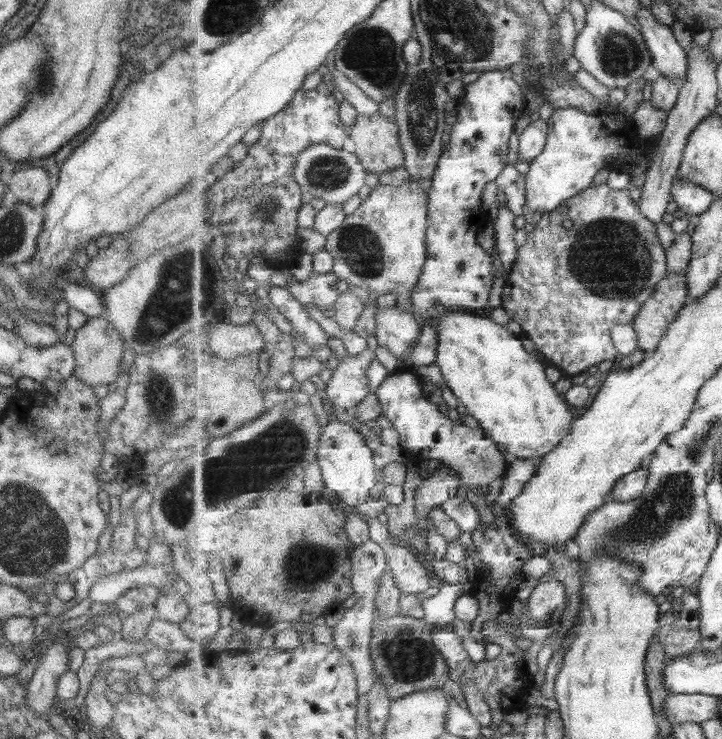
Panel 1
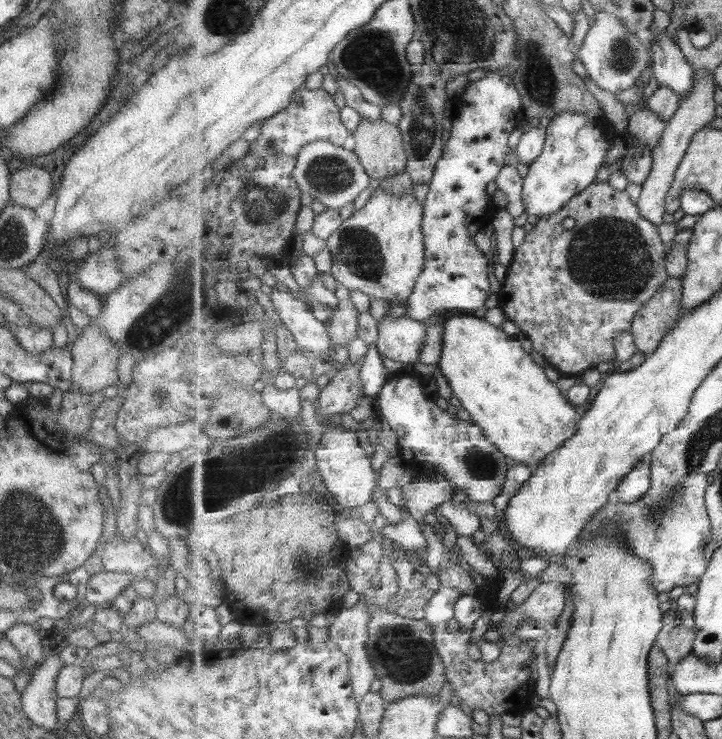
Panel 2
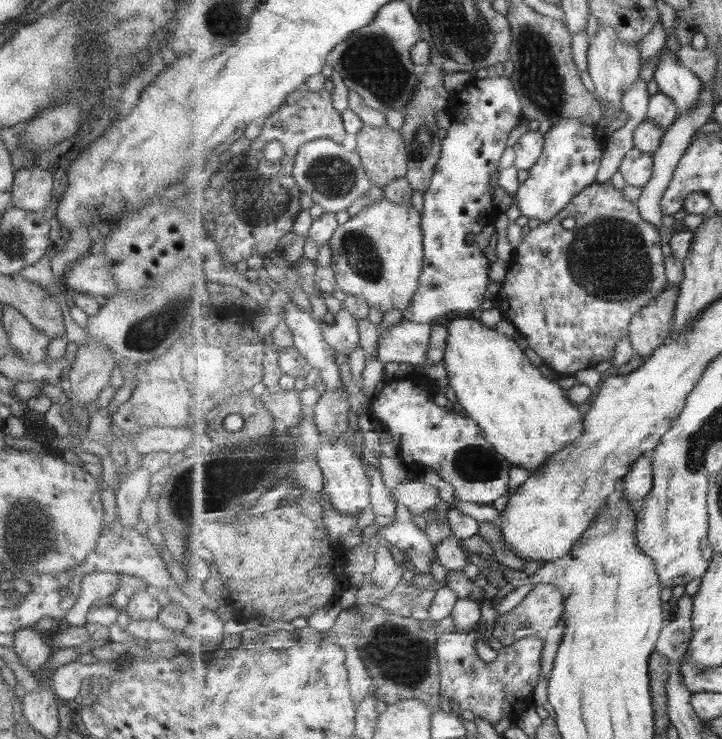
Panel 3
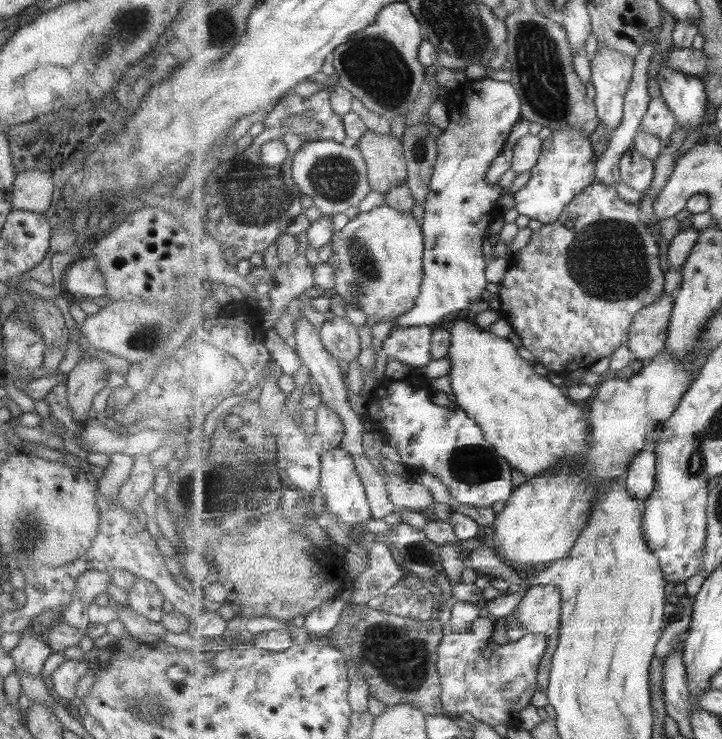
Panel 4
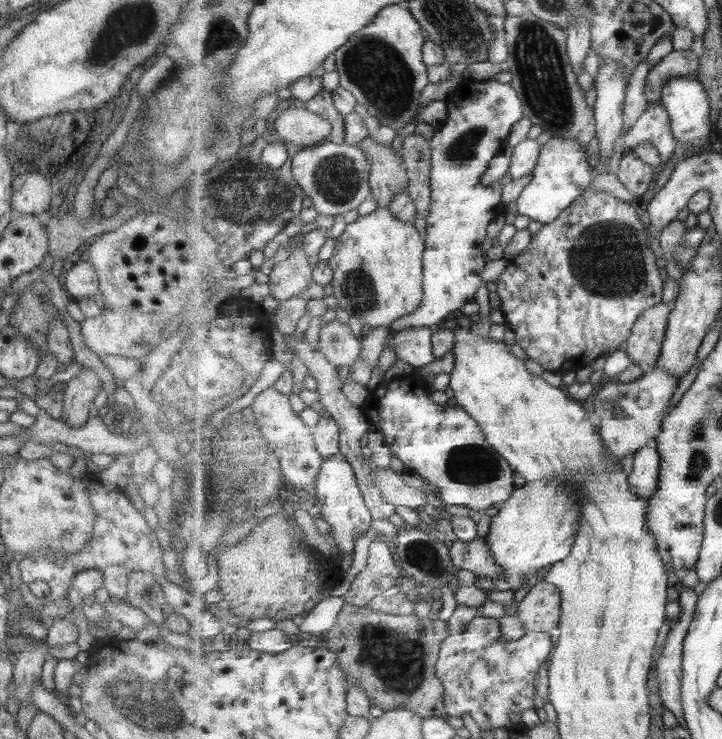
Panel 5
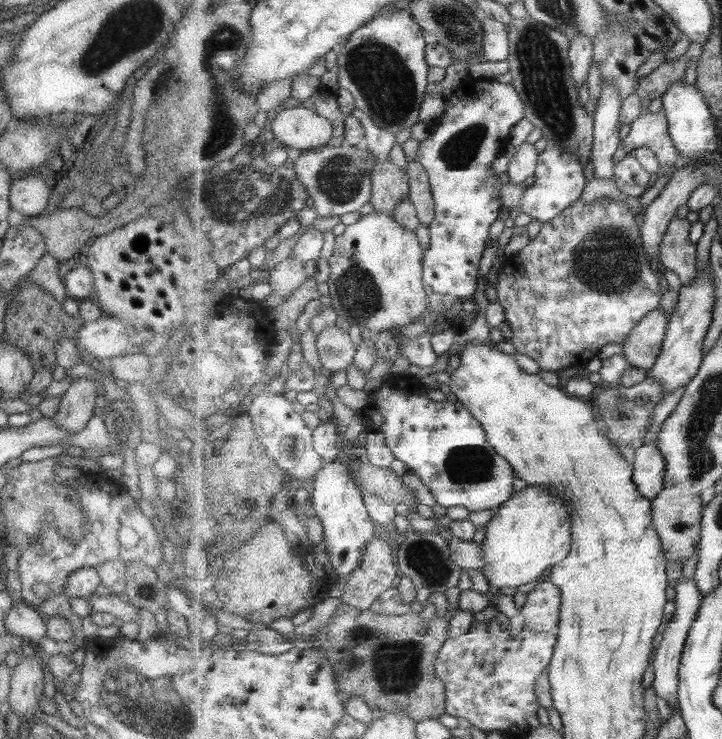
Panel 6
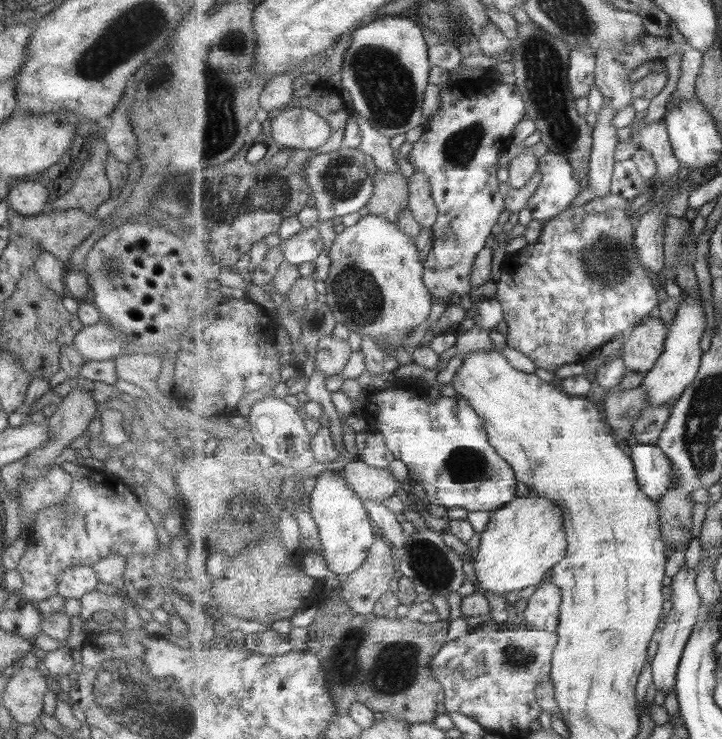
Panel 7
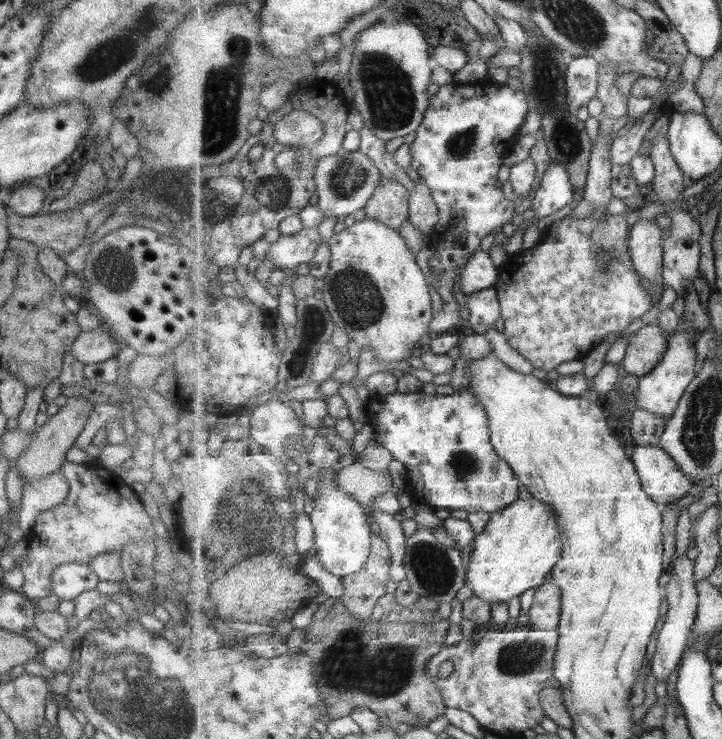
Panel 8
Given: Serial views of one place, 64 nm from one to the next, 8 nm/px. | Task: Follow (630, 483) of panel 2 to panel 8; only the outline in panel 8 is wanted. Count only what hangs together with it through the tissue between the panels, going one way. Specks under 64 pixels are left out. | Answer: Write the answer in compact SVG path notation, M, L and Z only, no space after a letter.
M660 446L636 447L631 457L645 492L661 507L677 503L695 488L693 479Z

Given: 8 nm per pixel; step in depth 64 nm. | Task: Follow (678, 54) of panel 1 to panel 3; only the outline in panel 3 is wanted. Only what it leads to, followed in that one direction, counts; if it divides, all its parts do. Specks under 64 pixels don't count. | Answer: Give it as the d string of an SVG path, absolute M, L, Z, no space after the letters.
M663 48L659 54L654 80L660 87L660 92L673 98L680 112L689 112L697 106L701 90L705 85L691 68L679 62L677 52L667 53L666 48Z

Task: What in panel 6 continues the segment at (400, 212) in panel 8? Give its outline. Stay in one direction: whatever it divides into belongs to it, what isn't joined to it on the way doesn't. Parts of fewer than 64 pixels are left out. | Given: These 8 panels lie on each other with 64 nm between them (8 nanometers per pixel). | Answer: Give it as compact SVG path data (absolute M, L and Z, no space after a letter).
M377 154L374 158L372 175L372 198L370 203L374 210L389 212L393 215L395 208L409 196L410 177L407 170L395 166L391 160L381 160Z

